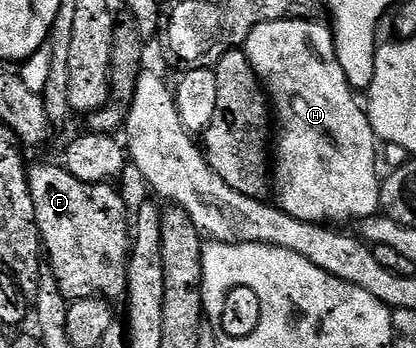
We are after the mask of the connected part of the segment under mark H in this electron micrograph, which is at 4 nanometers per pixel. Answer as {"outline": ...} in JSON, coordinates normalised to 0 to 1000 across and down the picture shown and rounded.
{"outline":[[[692,52],[690,57],[661,57],[642,69],[623,69],[594,103],[587,126],[589,158],[603,172],[603,184],[618,210],[618,227],[637,253],[639,273],[651,296],[654,325],[661,330],[661,451],[651,466],[651,534],[661,549],[663,589],[675,595],[680,609],[709,621],[709,632],[728,638],[760,638],[764,644],[815,644],[805,638],[851,638],[865,644],[882,626],[899,624],[916,603],[916,529],[918,514],[906,511],[906,460],[911,471],[911,399],[899,385],[887,353],[885,325],[858,296],[861,273],[846,247],[839,244],[834,218],[810,170],[810,141],[800,124],[803,95],[788,72],[769,75],[774,66],[762,57],[736,57],[728,52]]]}

